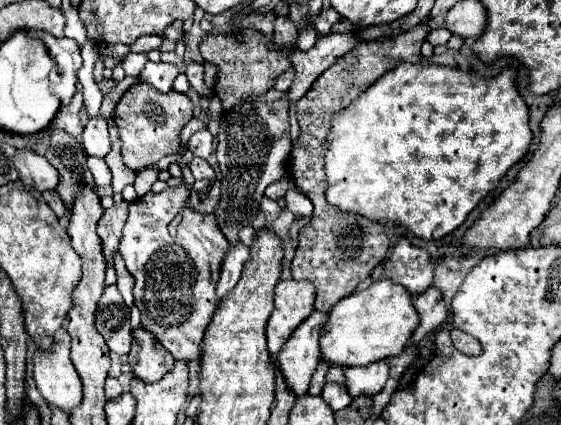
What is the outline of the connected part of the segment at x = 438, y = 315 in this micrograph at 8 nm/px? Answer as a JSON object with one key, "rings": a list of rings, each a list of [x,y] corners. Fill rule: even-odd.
{"rings":[[[433,286],[429,290],[425,290],[421,296],[415,296],[413,306],[419,314],[419,326],[415,328],[409,344],[417,346],[433,330],[437,330],[441,326],[441,322],[447,318],[447,308],[445,308],[445,302],[443,302],[439,290],[433,288]]]}

